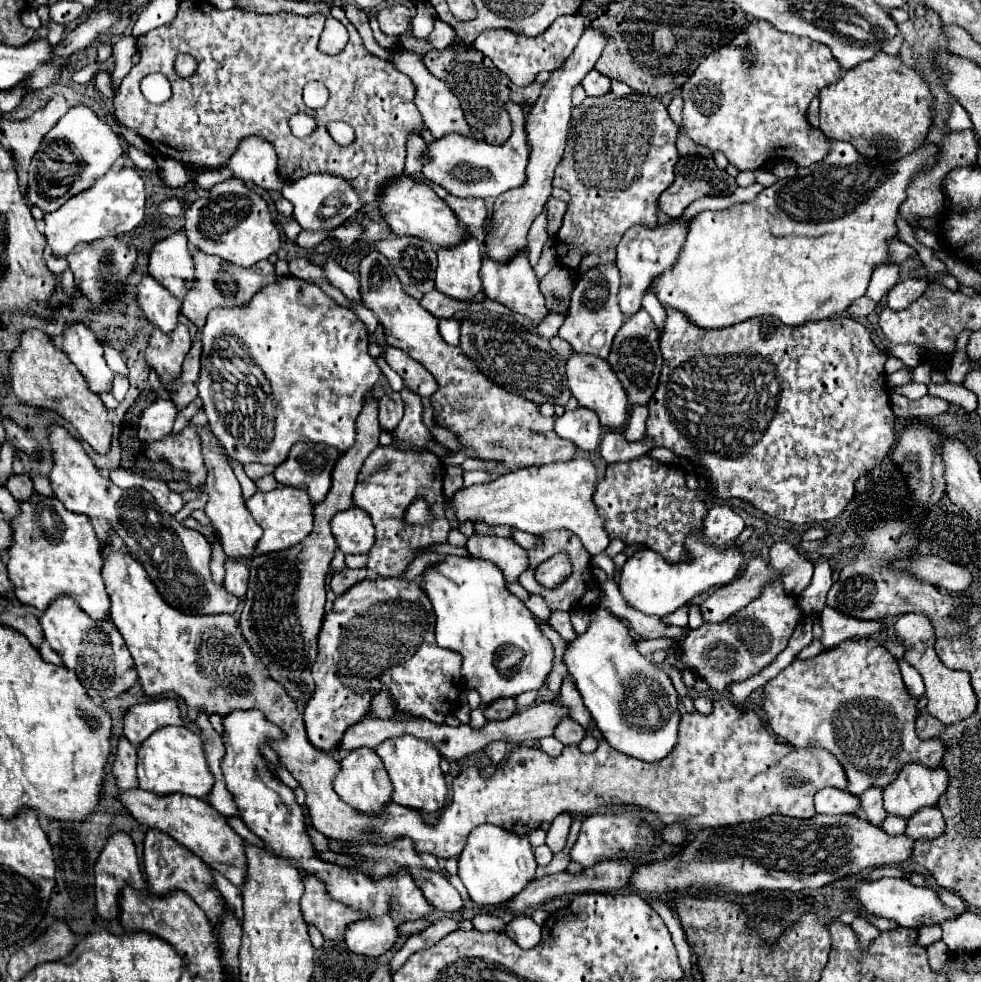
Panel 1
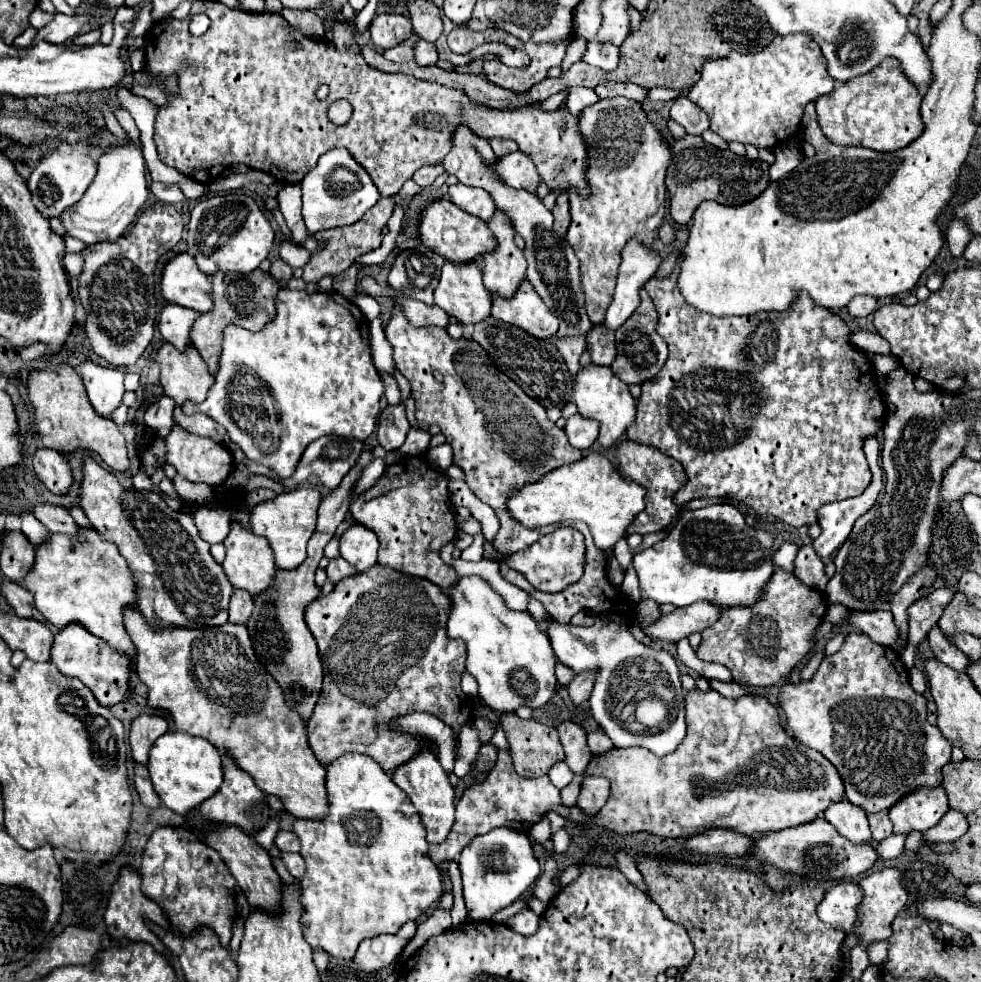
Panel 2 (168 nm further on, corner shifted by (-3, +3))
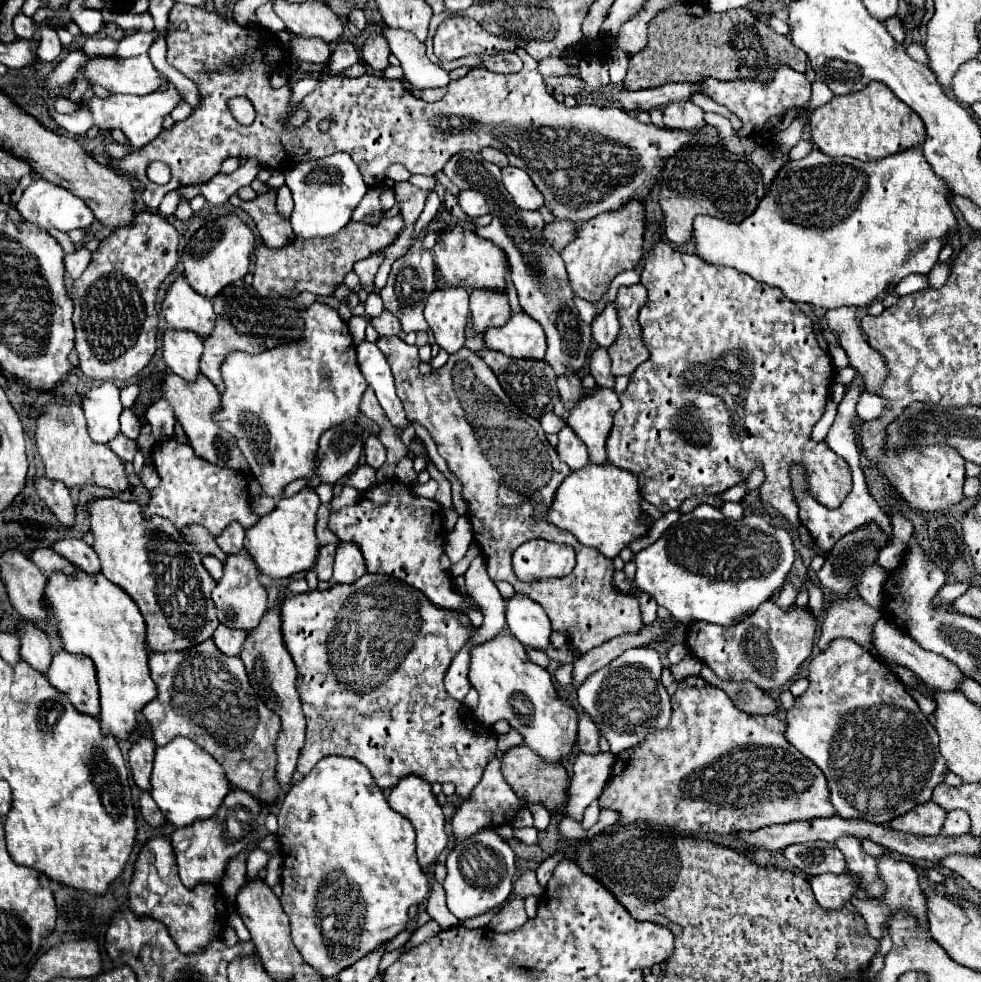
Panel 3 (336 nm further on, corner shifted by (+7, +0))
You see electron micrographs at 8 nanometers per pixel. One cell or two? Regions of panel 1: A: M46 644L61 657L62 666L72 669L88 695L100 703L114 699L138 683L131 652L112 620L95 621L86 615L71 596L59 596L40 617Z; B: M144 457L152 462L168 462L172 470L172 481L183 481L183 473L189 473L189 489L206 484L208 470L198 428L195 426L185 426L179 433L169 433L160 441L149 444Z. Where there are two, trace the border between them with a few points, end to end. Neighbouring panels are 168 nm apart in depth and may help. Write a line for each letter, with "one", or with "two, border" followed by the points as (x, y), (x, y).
A: one
B: one

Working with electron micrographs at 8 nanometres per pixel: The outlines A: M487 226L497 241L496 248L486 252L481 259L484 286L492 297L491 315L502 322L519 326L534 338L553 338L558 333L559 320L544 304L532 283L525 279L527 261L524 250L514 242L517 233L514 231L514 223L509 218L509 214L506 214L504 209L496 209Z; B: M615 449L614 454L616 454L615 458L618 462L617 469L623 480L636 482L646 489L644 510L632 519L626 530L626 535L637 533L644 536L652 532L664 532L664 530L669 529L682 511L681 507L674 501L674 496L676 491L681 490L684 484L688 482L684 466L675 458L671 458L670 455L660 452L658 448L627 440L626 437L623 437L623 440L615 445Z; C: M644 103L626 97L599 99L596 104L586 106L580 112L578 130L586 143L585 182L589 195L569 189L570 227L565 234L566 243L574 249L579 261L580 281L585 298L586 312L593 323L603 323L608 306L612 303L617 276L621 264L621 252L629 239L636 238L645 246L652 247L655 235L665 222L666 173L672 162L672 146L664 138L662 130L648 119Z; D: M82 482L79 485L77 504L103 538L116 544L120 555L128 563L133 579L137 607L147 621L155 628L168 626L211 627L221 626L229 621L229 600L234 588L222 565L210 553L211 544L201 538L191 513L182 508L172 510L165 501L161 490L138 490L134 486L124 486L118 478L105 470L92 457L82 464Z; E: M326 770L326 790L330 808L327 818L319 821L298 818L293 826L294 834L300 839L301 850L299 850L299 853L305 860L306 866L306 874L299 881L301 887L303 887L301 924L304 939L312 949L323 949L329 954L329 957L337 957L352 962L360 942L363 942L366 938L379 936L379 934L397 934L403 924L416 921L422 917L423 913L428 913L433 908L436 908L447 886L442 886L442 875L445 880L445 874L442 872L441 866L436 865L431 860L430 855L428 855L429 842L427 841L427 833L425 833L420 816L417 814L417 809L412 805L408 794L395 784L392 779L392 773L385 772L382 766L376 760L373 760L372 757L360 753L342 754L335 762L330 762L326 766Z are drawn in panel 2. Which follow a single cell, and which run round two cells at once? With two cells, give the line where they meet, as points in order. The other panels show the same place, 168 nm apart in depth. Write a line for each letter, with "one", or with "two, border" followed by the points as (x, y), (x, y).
A: two, border (524, 278), (512, 295), (508, 297), (496, 294), (491, 295)
B: one
C: one
D: one
E: one

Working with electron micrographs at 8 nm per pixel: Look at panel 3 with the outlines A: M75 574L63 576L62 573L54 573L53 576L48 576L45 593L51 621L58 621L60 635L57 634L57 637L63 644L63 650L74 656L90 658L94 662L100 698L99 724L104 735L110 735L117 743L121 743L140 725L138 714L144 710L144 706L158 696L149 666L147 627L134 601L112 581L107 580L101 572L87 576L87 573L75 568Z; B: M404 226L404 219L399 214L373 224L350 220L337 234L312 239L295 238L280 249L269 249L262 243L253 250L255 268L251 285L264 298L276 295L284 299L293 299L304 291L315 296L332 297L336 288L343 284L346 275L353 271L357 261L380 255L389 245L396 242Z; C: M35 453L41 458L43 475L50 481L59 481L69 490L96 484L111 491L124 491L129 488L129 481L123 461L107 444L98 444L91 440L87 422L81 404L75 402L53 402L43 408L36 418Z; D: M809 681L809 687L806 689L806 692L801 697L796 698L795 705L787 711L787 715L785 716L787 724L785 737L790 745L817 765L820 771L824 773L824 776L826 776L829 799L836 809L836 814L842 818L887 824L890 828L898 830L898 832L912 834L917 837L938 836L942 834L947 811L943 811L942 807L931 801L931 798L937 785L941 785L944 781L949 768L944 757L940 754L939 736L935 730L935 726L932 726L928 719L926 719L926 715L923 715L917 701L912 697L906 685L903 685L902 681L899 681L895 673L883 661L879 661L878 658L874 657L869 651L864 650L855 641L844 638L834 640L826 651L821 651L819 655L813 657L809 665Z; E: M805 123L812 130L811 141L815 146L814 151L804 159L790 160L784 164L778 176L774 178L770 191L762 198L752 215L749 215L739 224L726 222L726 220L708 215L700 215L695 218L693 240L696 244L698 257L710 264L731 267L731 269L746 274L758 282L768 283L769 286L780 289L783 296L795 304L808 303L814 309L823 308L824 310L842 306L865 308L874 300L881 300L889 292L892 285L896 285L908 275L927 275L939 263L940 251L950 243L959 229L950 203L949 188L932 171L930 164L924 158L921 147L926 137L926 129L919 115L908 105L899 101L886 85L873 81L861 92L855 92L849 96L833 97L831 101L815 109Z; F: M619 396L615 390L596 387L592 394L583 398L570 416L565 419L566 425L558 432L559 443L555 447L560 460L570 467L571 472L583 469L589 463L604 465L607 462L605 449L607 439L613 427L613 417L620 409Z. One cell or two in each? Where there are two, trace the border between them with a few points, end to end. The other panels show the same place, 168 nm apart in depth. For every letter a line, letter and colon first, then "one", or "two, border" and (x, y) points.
A: one
B: one
C: one
D: two, border (930, 800), (918, 804), (904, 815), (892, 819), (887, 824)
E: two, border (815, 148), (825, 154), (850, 156), (863, 161), (883, 158), (914, 146), (920, 148)
F: two, border (567, 423), (586, 447), (590, 462)

